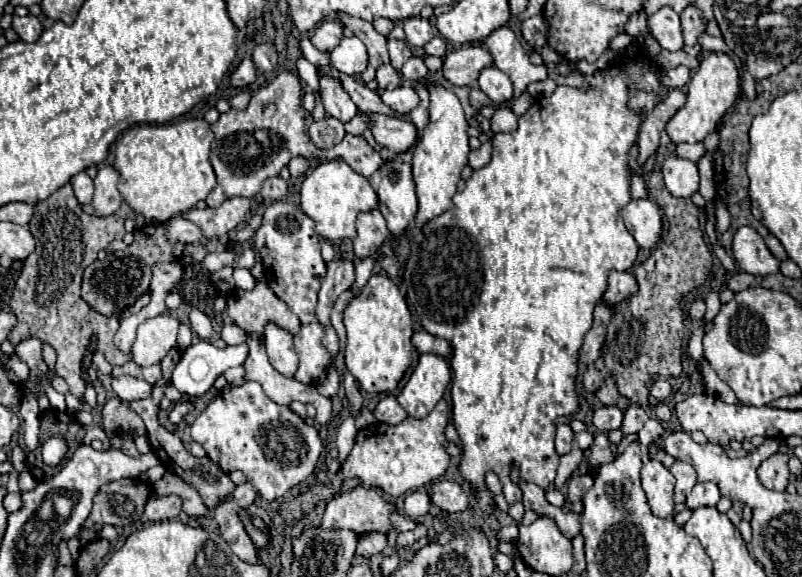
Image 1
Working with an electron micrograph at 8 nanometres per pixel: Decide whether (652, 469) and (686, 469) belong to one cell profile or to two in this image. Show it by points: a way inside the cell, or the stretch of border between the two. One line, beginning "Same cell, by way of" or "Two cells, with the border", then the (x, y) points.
Two cells, with the border (669, 469), (671, 471), (671, 474), (673, 474), (674, 479), (676, 480), (676, 484), (674, 487), (674, 501), (676, 503)

